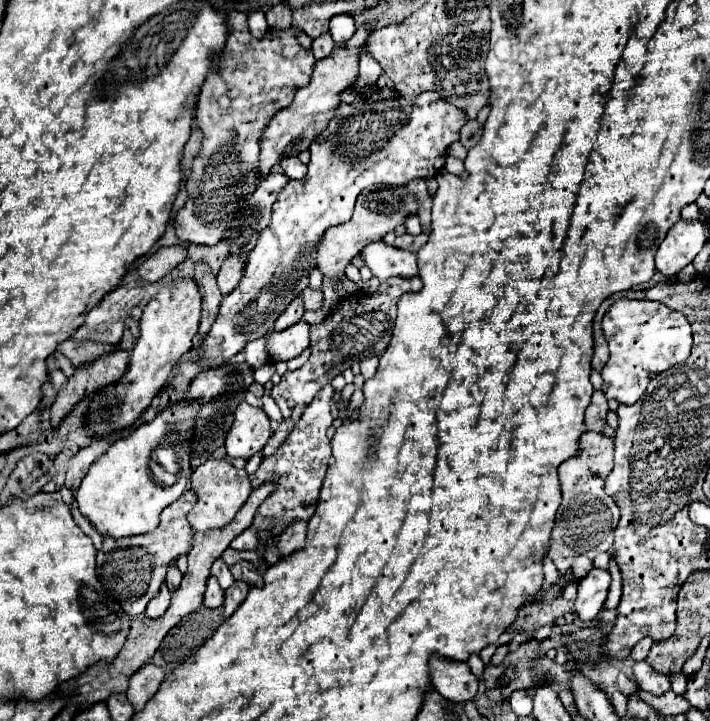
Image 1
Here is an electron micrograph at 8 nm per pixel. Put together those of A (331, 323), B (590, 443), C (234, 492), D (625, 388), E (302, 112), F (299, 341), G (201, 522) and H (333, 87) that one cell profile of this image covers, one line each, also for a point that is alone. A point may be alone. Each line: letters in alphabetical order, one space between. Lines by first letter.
A
B
C G
D
E H
F

